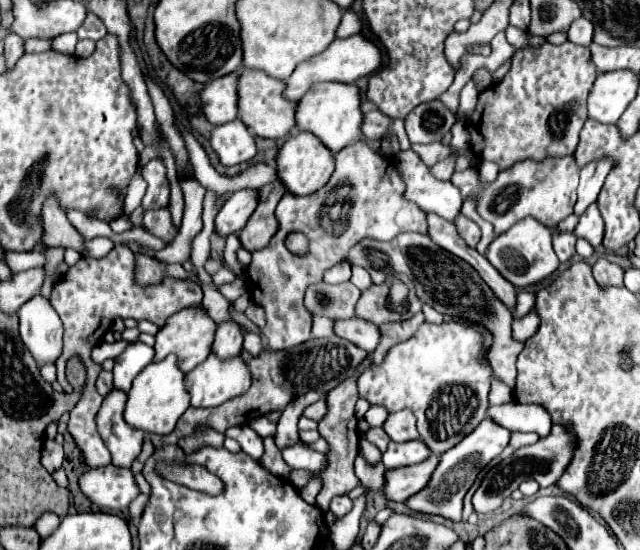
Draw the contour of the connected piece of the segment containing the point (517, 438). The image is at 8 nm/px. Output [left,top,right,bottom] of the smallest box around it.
[502,431,540,453]

